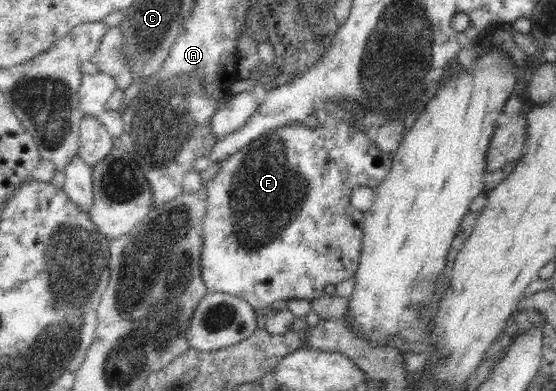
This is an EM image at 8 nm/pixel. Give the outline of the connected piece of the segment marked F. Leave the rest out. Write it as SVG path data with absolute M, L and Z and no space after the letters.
M305 123L288 124L276 130L264 133L243 146L234 154L227 156L220 164L220 172L211 182L208 182L208 198L206 198L206 216L203 220L204 242L201 248L201 257L199 262L200 276L204 283L206 293L228 294L237 297L248 303L255 312L260 312L265 308L270 308L271 304L277 300L306 299L312 300L323 296L323 286L326 284L338 284L343 280L352 278L356 272L359 259L361 238L364 228L364 213L354 210L350 206L350 191L359 184L368 184L368 186L378 186L384 178L387 177L391 167L392 153L386 154L374 146L371 141L372 131L358 131L346 123L330 123L328 125L319 125L315 129L309 129Z

